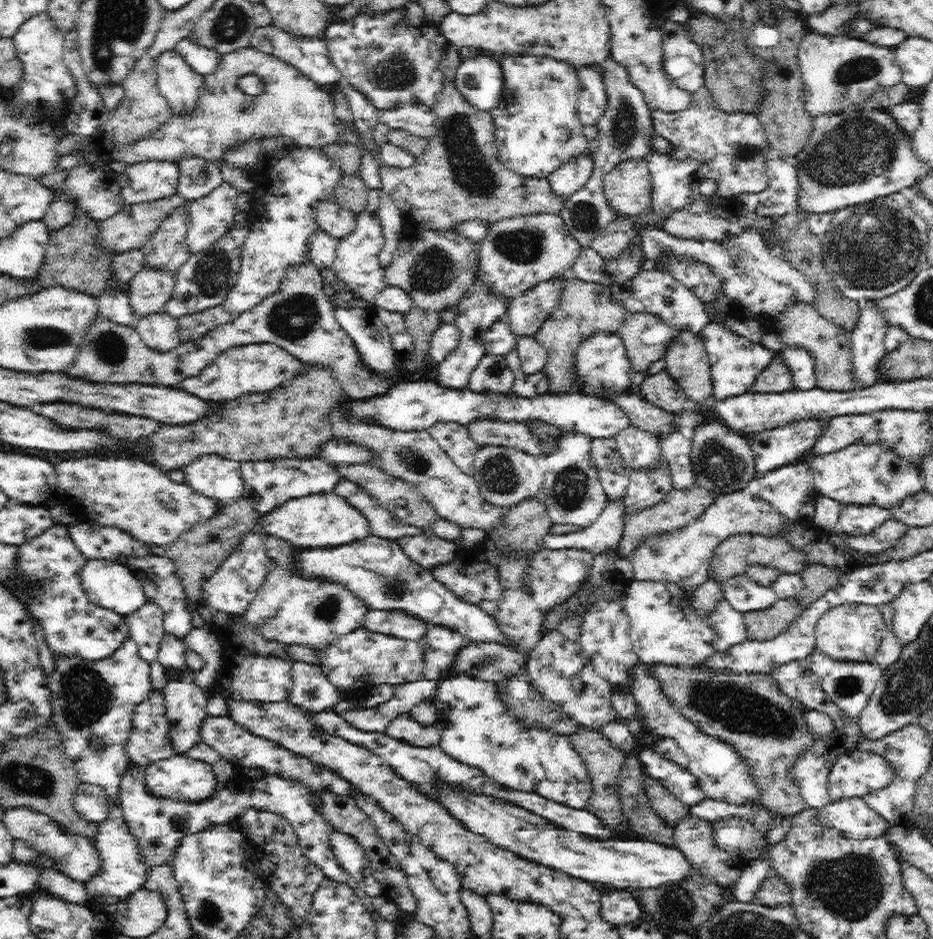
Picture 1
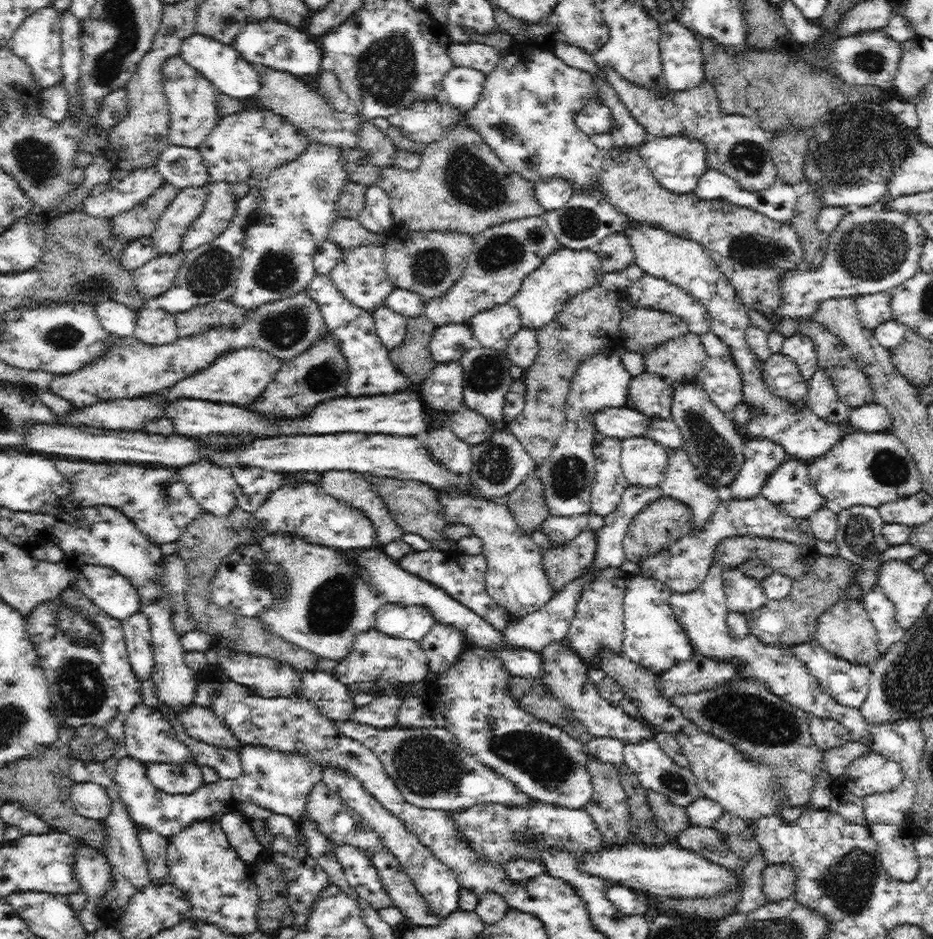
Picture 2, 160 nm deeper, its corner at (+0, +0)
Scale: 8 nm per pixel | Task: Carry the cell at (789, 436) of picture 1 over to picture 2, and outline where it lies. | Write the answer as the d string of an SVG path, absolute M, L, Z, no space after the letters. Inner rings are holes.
M754 438L743 448L744 460L740 472L734 482L728 485L731 497L754 498L760 495L761 488L766 484L771 474L790 457L785 448L767 438Z

